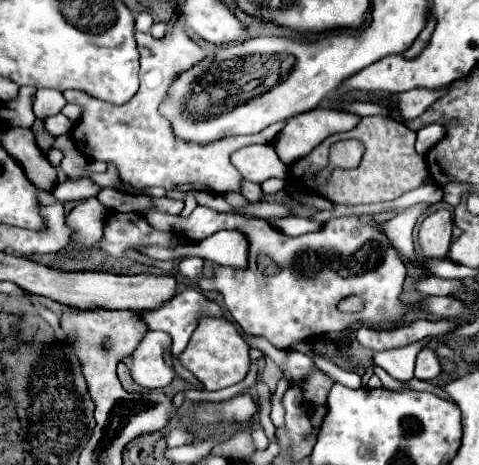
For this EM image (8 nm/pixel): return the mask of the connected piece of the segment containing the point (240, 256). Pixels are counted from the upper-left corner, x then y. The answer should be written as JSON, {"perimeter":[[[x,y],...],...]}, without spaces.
{"perimeter":[[[226,229],[218,231],[200,243],[186,243],[178,245],[174,249],[166,249],[151,246],[141,249],[145,255],[154,260],[171,260],[182,257],[202,257],[210,259],[218,265],[232,267],[232,269],[246,269],[248,267],[248,239],[238,229]]]}

